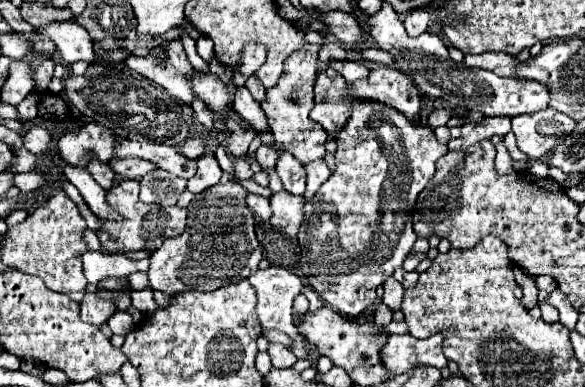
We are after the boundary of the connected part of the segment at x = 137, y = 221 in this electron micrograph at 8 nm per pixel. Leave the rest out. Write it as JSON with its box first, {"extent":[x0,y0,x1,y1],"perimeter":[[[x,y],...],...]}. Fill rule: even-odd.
{"extent":[96,180,186,254],"perimeter":[[[120,180],[106,192],[106,202],[112,210],[116,210],[122,220],[100,220],[100,230],[96,232],[102,244],[102,252],[108,254],[126,254],[136,250],[156,250],[164,238],[182,234],[186,228],[186,210],[178,206],[156,206],[156,204],[142,204],[138,200],[138,180]]]}

